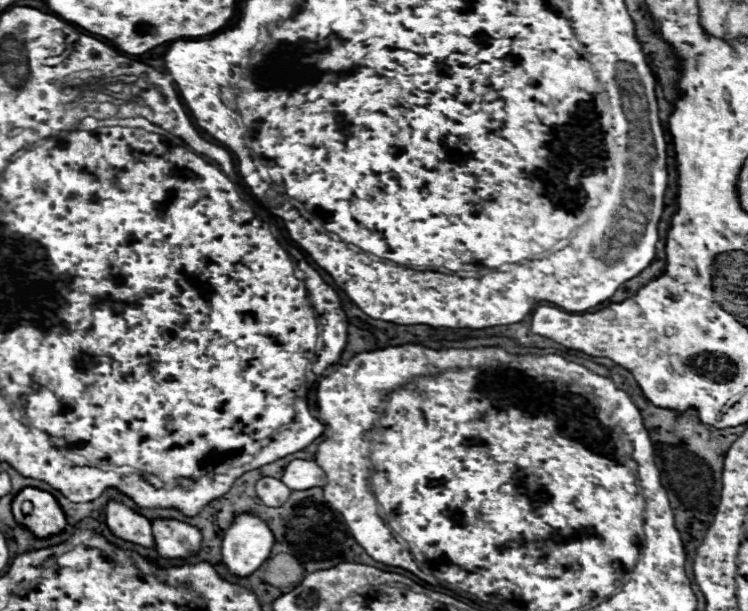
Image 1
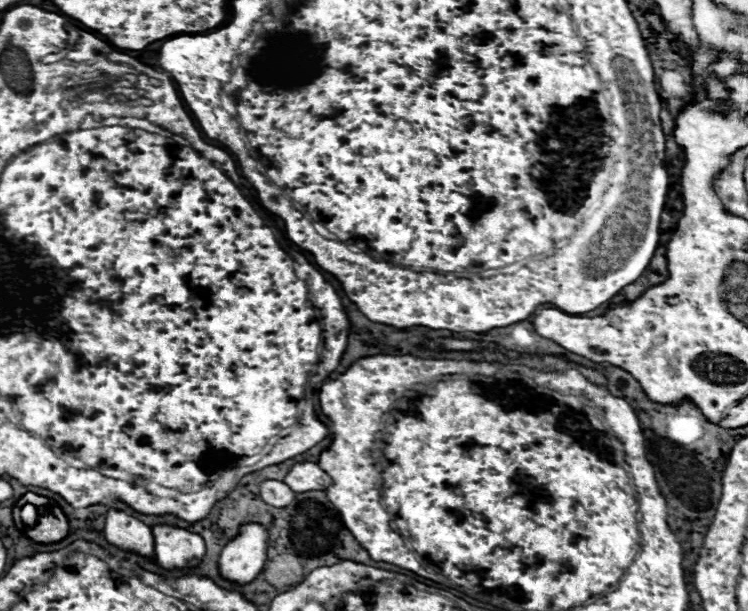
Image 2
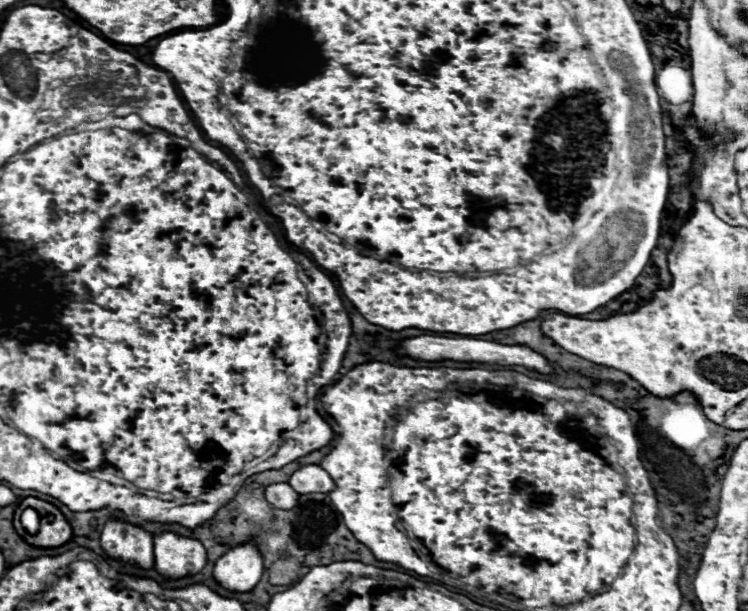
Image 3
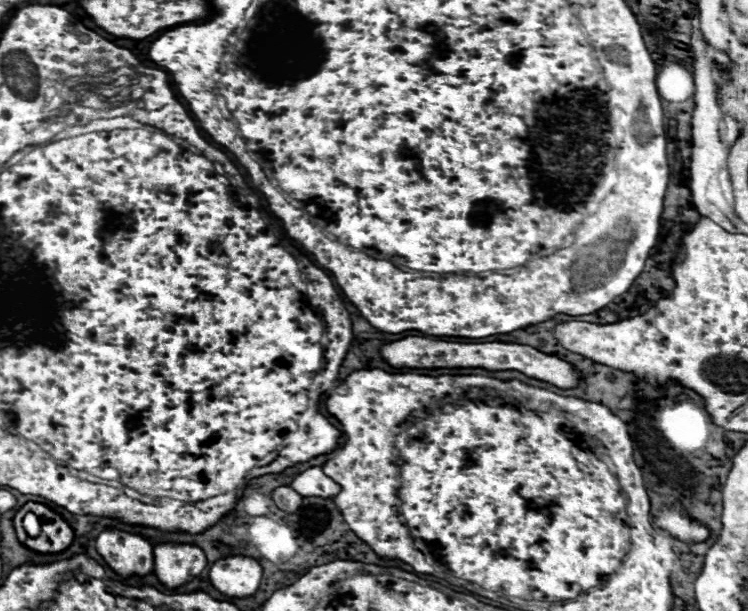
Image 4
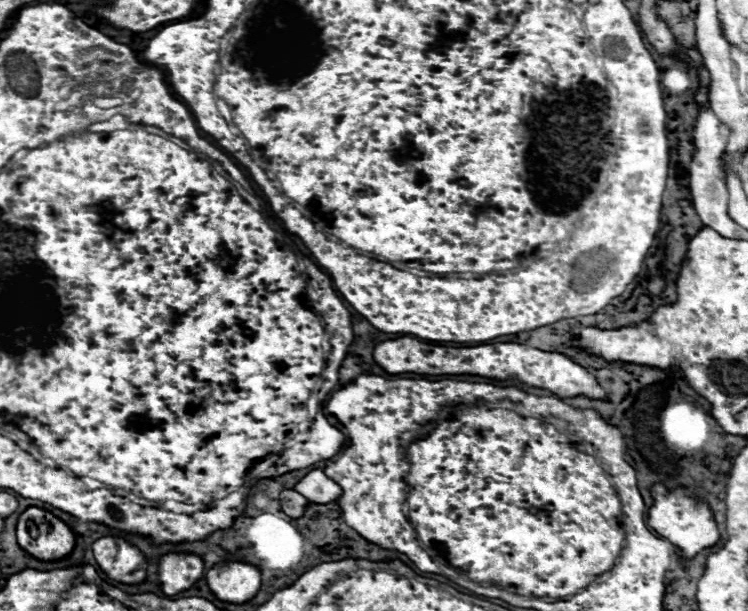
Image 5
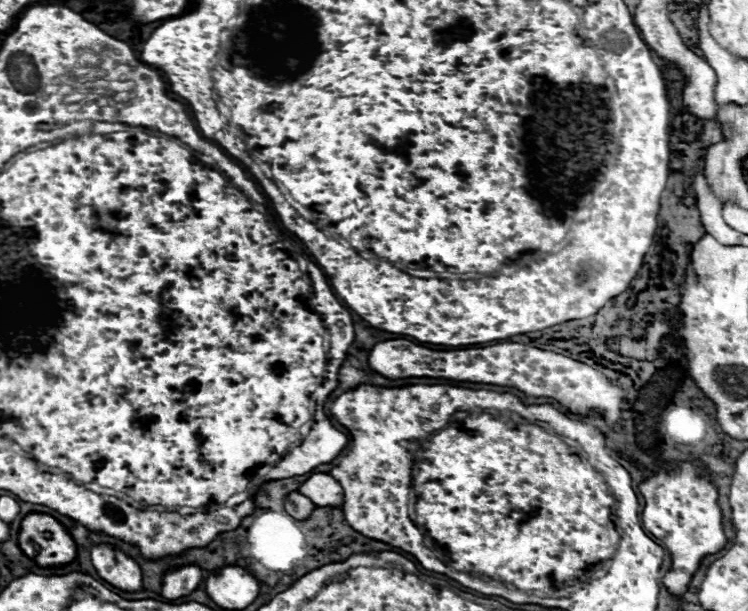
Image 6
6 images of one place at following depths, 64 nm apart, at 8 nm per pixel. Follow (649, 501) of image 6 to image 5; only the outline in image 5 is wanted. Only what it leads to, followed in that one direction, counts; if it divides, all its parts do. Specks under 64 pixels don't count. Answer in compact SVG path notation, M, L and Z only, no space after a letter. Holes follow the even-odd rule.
M656 484L652 488L652 498L654 498L654 506L648 510L646 524L652 530L656 530L660 536L668 538L674 546L678 546L686 558L694 558L702 548L714 546L720 540L720 532L714 524L710 508L698 504L696 498L692 498L686 490L682 488L668 490L664 484Z

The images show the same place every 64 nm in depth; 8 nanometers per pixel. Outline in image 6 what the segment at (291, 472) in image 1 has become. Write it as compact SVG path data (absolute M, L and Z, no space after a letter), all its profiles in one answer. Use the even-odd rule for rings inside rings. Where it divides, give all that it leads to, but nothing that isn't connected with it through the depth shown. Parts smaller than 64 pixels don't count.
M316 472L298 490L316 506L340 506L344 502L344 490L330 474Z

